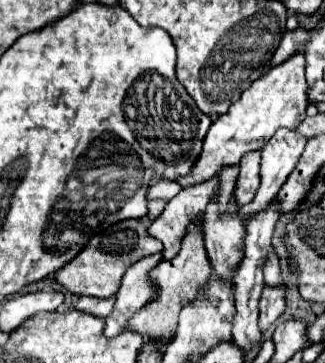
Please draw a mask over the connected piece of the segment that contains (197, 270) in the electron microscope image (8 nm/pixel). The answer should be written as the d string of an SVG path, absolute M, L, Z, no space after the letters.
M191 229L191 233L187 233L187 237L183 239L179 255L173 257L171 261L161 261L151 271L151 277L159 283L161 293L155 301L149 301L143 309L139 309L131 317L129 329L139 331L145 339L151 339L151 341L171 339L175 335L175 325L177 325L179 311L195 299L195 295L203 287L203 283L207 281L209 273L211 273L211 265L209 265L209 257L207 257L205 245L203 245L203 231L201 229Z

